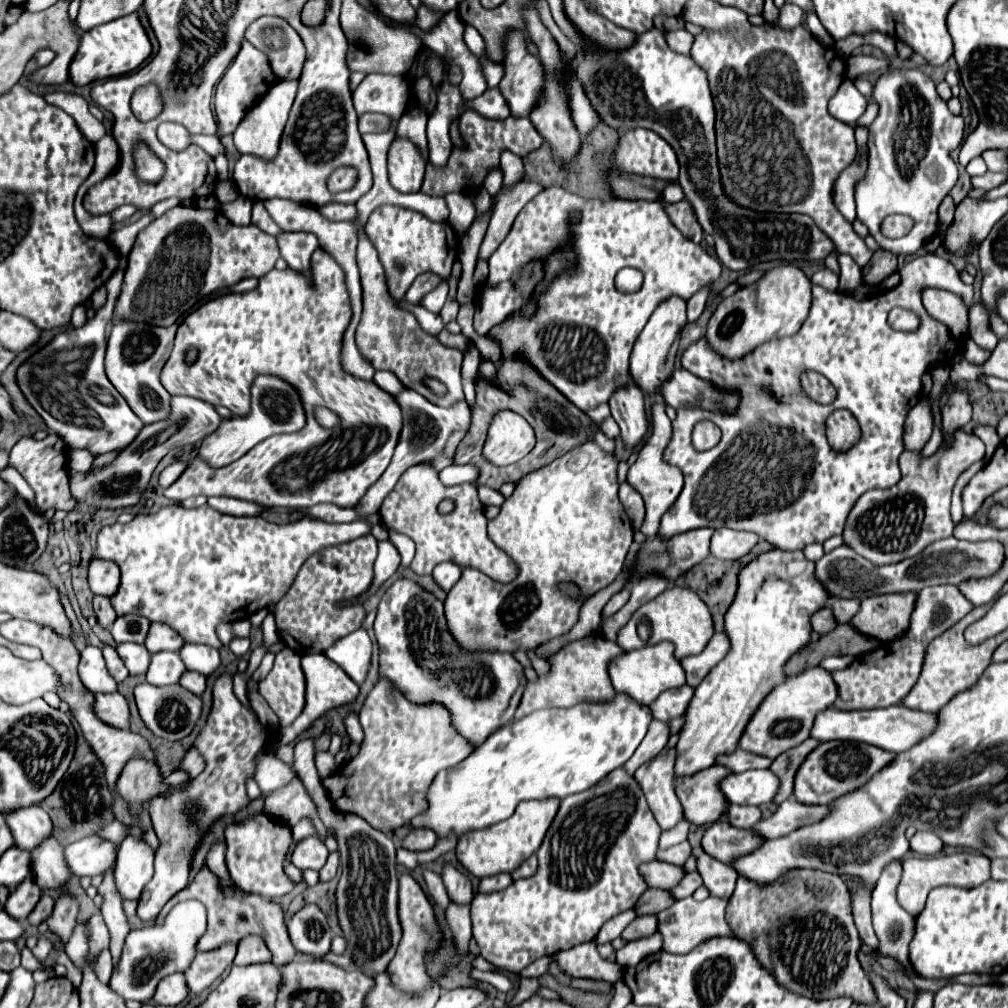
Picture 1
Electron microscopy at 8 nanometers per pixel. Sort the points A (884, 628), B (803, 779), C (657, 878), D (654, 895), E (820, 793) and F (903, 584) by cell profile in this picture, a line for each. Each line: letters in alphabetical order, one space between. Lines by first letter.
A
B E
C
D
F

